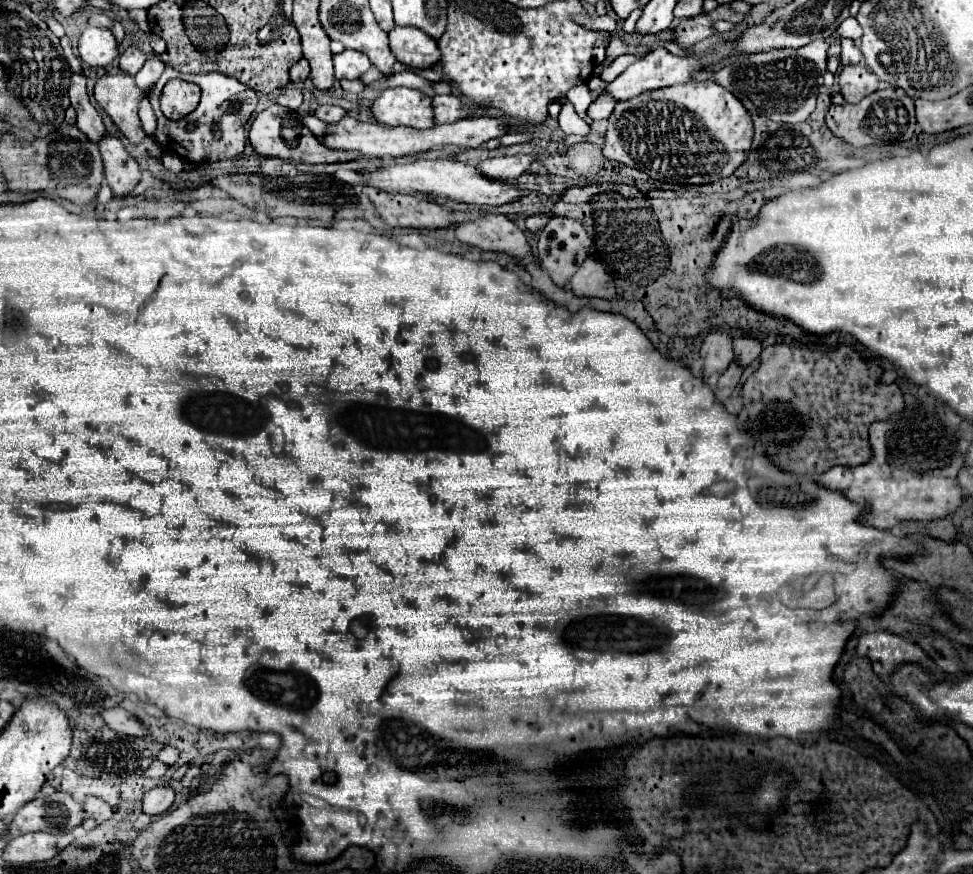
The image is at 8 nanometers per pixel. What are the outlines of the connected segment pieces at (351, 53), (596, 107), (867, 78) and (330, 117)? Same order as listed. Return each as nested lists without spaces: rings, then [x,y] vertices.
[[[344,50],[340,54],[334,54],[334,72],[336,72],[334,76],[336,76],[336,80],[360,78],[368,68],[372,68],[368,56],[364,56],[358,50]]]
[[[608,94],[600,95],[587,109],[587,116],[592,120],[608,119],[616,104]]]
[[[854,64],[854,66],[844,66],[844,70],[838,76],[838,82],[840,82],[840,92],[844,100],[850,104],[856,104],[868,94],[876,92],[880,80],[864,64]]]
[[[318,106],[318,110],[314,112],[320,120],[328,122],[328,124],[336,124],[338,120],[342,120],[342,116],[346,114],[344,108],[340,106]]]

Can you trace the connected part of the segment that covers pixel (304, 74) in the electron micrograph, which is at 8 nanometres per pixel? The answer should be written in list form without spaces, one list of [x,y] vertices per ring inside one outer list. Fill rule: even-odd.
[[[302,58],[300,62],[296,62],[290,70],[290,80],[294,82],[300,82],[300,80],[306,80],[310,76],[310,64],[306,58]]]

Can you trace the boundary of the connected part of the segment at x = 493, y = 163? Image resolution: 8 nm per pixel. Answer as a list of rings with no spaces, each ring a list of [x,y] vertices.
[[[504,156],[504,158],[488,158],[478,164],[478,170],[490,180],[514,182],[532,162],[532,156]]]

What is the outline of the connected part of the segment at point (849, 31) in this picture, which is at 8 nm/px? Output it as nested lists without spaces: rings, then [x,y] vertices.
[[[846,18],[836,31],[833,33],[833,36],[838,36],[840,38],[852,38],[852,40],[858,40],[860,36],[862,36],[862,28],[860,28],[860,24],[856,22],[856,18]]]

